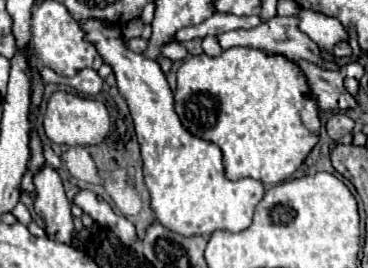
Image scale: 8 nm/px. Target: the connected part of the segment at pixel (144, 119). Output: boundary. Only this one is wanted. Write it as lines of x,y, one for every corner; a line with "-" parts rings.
80,19
78,27
84,33
84,41
92,43
104,63
112,67
116,87
130,107
144,159
144,181
150,191
150,207
156,221
184,237
210,237
220,229
240,233
250,227
254,209
264,197
264,185
256,179
228,181
224,177
222,151
182,127
174,111
174,95
158,61
130,51
120,35
120,27
112,27
112,23

